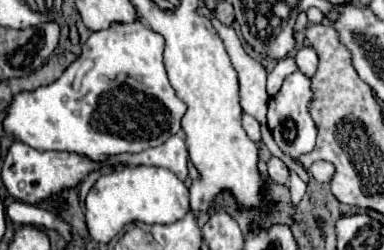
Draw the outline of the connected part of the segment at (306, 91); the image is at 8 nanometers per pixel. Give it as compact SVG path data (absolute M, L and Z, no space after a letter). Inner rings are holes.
M300 70L290 74L280 92L276 96L270 98L270 108L268 108L268 128L276 140L276 144L280 146L282 152L290 154L292 158L298 158L304 152L310 152L316 144L316 136L318 136L318 124L314 122L314 118L310 118L310 102L312 102L312 80L302 74Z

